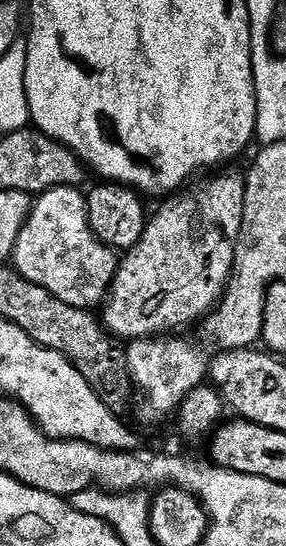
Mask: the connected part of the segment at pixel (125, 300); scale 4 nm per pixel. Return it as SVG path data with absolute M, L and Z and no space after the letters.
M221 174L218 178L198 181L198 186L190 185L176 196L160 203L157 215L150 217L145 231L135 244L120 259L117 275L113 277L113 287L104 303L103 321L105 329L118 340L156 338L181 332L192 322L200 323L213 313L229 277L233 274L233 261L237 255L237 237L243 228L243 208L245 207L245 178L237 174Z

